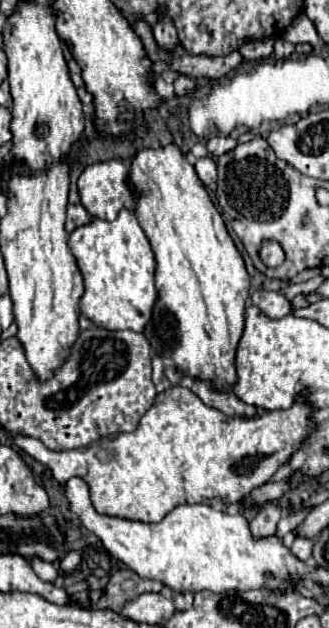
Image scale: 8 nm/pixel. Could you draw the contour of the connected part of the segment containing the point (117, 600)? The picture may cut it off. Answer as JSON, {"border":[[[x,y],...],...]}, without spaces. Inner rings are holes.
{"border":[[[122,568],[118,570],[106,590],[104,590],[104,596],[96,602],[96,604],[90,604],[86,606],[88,610],[114,610],[114,612],[122,612],[124,604],[146,594],[146,592],[160,592],[164,588],[162,582],[158,580],[144,580],[140,578],[136,572],[132,572],[130,568]]]}

